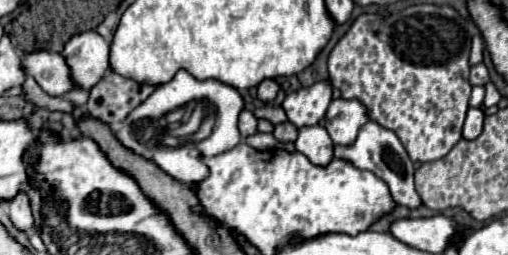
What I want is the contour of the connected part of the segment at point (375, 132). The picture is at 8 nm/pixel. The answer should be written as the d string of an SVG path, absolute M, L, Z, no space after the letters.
M367 121L367 125L363 125L363 129L359 129L359 137L355 143L351 145L337 145L335 147L335 157L343 159L351 165L355 165L357 169L369 169L373 171L379 179L383 179L389 187L391 199L397 205L405 205L409 209L415 209L421 205L421 199L415 191L413 185L413 173L415 173L415 165L409 159L407 151L403 149L399 137L395 137L395 131L391 129L383 129L379 123L375 121Z

